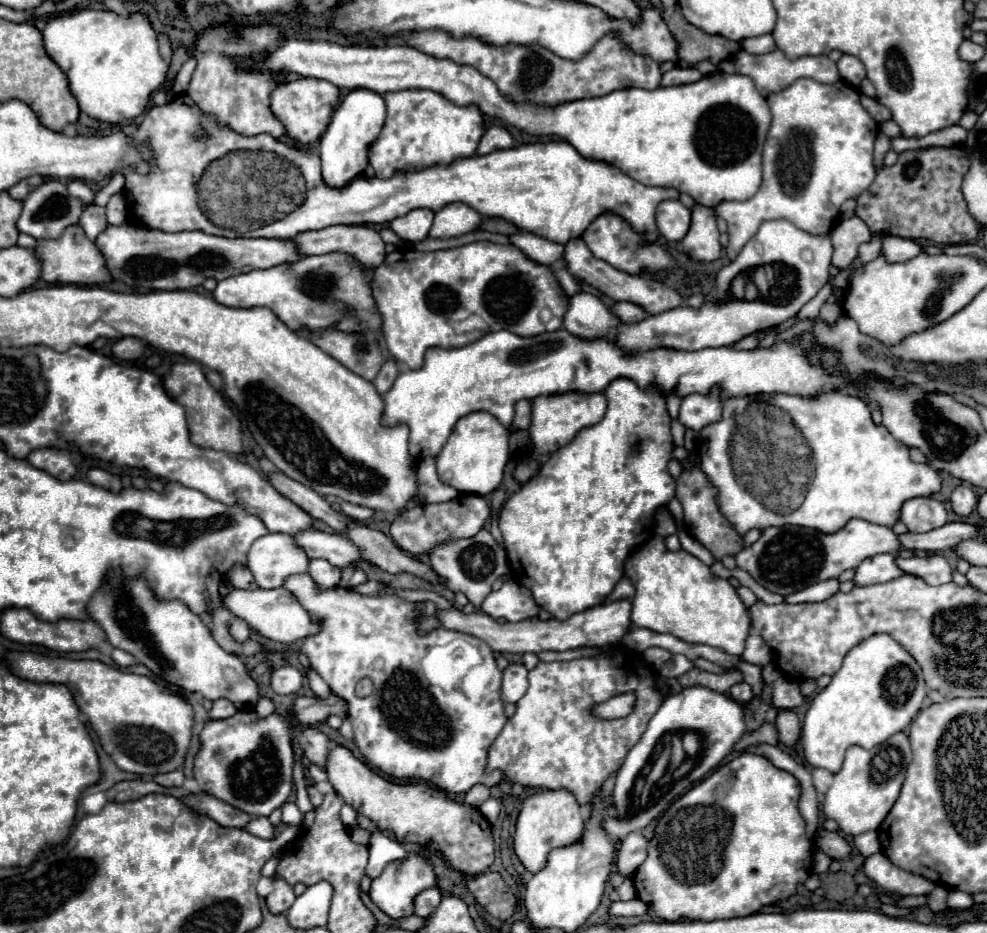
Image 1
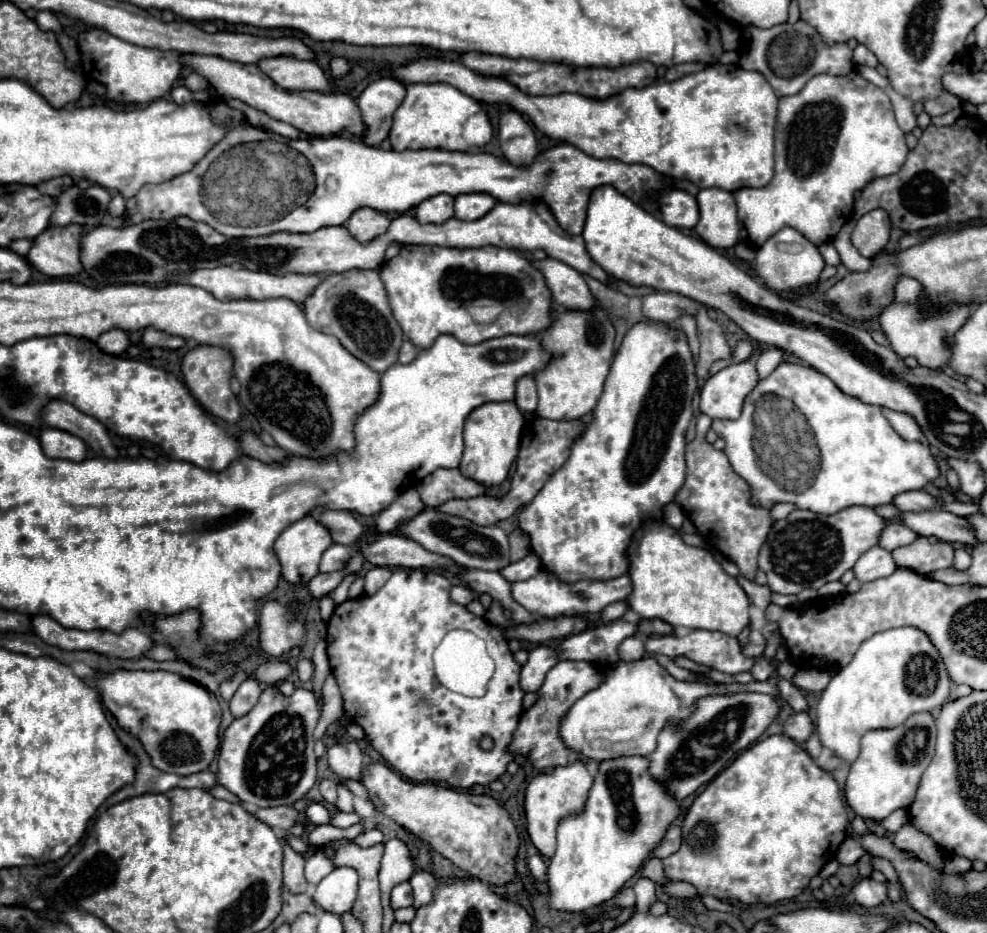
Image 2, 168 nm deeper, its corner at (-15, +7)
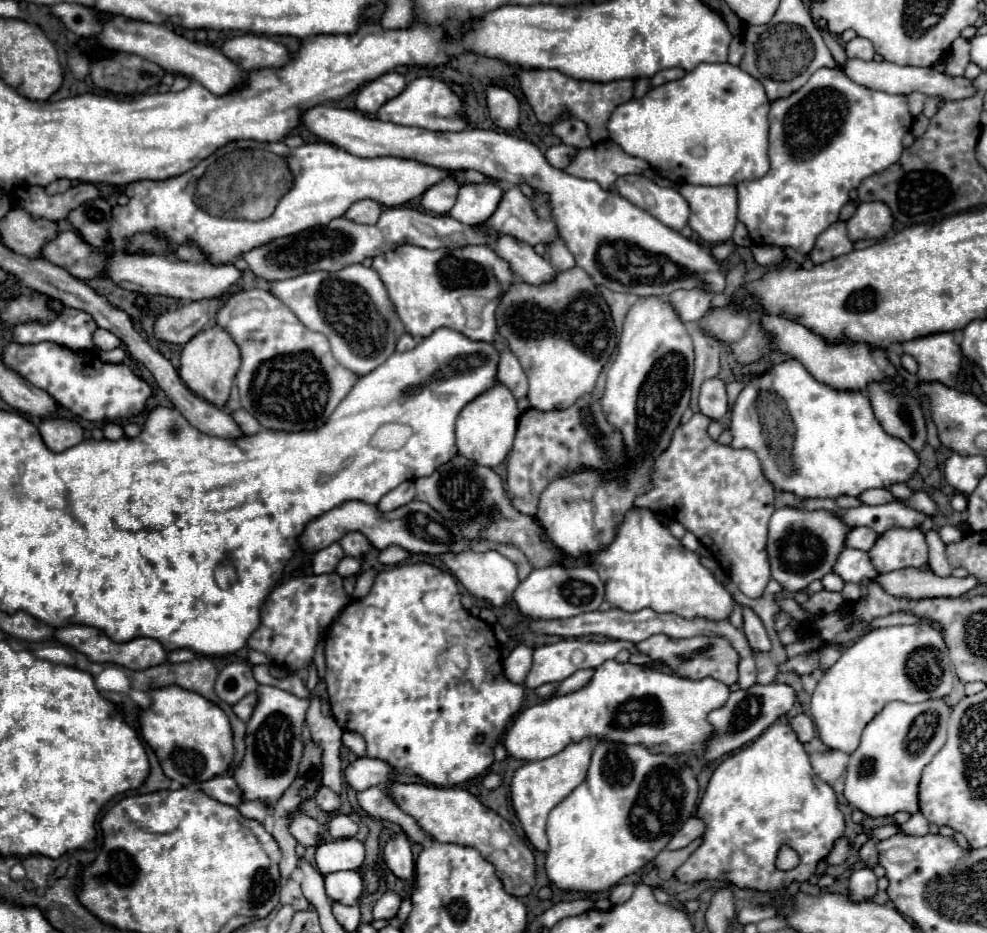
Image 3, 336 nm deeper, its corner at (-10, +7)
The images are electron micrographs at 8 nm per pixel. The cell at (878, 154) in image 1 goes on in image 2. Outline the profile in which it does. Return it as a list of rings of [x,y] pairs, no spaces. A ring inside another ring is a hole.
[[[879,75],[879,87],[883,87],[883,89],[889,93],[891,101],[893,101],[893,109],[895,109],[895,117],[897,117],[899,127],[901,127],[905,133],[913,131],[913,129],[915,129],[915,125],[917,125],[917,115],[913,113],[915,103],[913,103],[911,99],[907,99],[907,97],[897,95],[897,93],[889,87],[887,79],[885,79],[885,77],[881,77],[881,75]]]

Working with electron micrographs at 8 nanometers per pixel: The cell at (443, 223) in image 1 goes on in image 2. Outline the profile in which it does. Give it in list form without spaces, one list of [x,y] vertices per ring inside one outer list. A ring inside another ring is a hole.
[[[467,193],[455,197],[455,217],[461,221],[475,221],[495,207],[497,199],[487,193]]]

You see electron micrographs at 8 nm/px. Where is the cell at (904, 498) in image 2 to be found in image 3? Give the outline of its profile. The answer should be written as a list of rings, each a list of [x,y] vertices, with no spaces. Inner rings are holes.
[[[868,489],[866,493],[862,493],[862,497],[858,497],[862,503],[866,505],[882,505],[882,503],[890,503],[896,497],[888,491],[888,489]]]

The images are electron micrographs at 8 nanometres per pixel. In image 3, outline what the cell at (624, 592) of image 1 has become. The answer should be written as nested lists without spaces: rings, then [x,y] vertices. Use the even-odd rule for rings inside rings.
[[[550,565],[542,569],[532,569],[530,575],[516,587],[514,601],[518,609],[532,619],[566,619],[596,611],[604,601],[604,593],[604,583],[592,567]]]

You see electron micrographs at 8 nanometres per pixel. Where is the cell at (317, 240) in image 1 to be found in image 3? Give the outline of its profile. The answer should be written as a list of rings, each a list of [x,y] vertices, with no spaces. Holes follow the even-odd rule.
[[[364,199],[364,201],[358,201],[354,203],[344,217],[348,217],[350,221],[354,223],[360,223],[360,225],[374,225],[378,221],[382,213],[382,205],[378,205],[376,201],[372,199]]]

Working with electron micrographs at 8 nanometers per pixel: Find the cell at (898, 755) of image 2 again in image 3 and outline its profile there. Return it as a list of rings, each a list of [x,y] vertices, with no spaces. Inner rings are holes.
[[[894,701],[882,709],[864,729],[860,747],[850,755],[844,781],[846,801],[868,817],[890,817],[898,811],[918,813],[918,783],[922,769],[946,741],[950,707],[938,701],[906,705]]]

